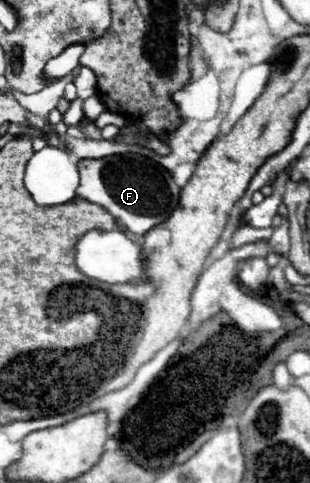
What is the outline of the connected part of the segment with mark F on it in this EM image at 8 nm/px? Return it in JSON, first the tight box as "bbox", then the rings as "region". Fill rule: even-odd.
{"bbox":[76,153,180,241],"region":[[[130,153],[80,161],[80,187],[76,195],[104,207],[116,219],[118,229],[126,237],[140,241],[154,225],[166,221],[166,217],[174,211],[178,205],[180,187],[168,171],[132,171],[132,157],[134,155]]]}

